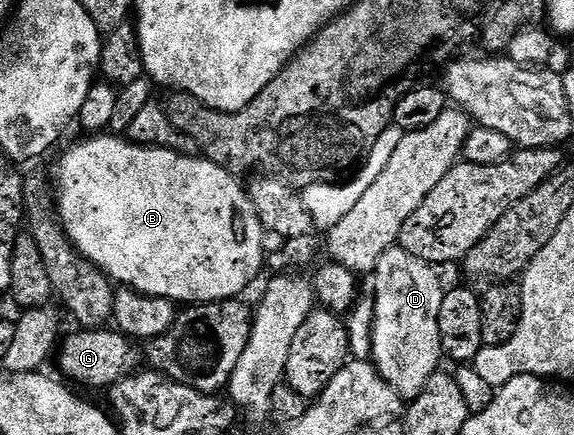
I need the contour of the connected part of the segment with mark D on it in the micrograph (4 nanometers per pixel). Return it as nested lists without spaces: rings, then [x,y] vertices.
[[[392,246],[379,259],[374,267],[372,279],[374,279],[374,324],[372,325],[372,349],[370,354],[372,362],[382,375],[382,380],[393,391],[397,391],[403,397],[413,397],[424,389],[426,382],[439,370],[443,362],[444,352],[440,341],[440,301],[444,294],[444,286],[438,280],[438,275],[433,266],[425,263],[420,257],[408,253],[403,247]]]

